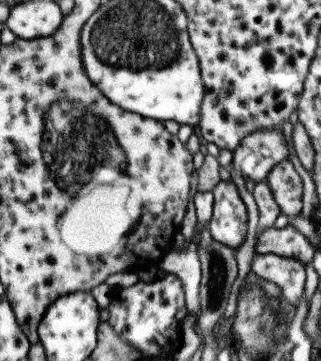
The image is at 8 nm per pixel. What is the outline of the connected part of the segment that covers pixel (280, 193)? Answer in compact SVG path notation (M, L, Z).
M289 159L276 164L265 181L272 190L283 216L293 218L301 214L303 181Z

